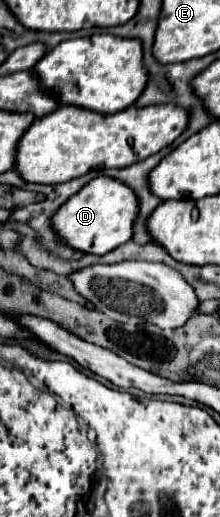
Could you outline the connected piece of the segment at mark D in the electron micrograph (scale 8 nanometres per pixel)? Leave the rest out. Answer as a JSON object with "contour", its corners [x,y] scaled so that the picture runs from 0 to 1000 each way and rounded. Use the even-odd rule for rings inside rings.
{"contour":[[[441,342],[332,377],[241,420],[241,439],[332,482],[477,493],[605,462],[605,439],[632,420],[632,381],[586,358],[514,342]]]}

